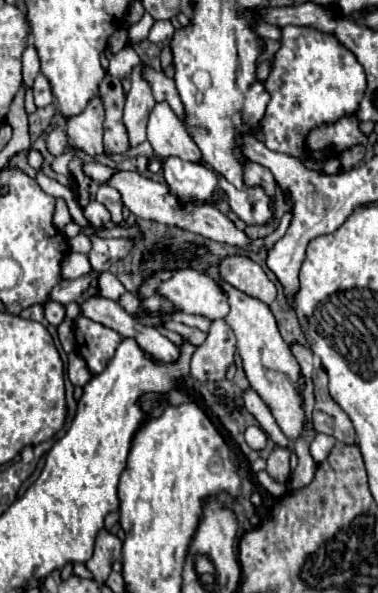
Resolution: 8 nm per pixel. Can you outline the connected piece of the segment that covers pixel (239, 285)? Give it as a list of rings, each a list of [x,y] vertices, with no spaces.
[[[228,255],[218,263],[218,271],[230,285],[250,297],[256,297],[266,305],[276,299],[276,285],[266,277],[264,269],[250,257]]]

